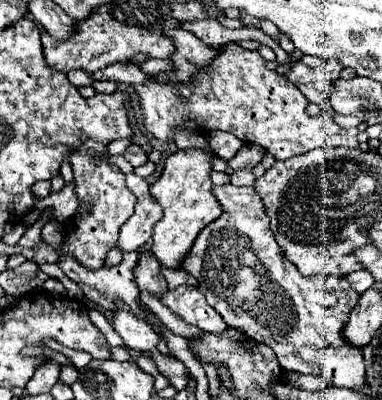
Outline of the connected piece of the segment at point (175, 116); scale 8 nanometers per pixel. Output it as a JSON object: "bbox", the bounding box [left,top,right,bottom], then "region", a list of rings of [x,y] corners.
{"bbox":[133,29,358,159],"region":[[[171,29],[167,35],[175,43],[175,53],[169,57],[175,65],[171,73],[159,73],[151,75],[141,85],[133,85],[135,93],[139,95],[139,105],[143,111],[145,129],[159,141],[173,141],[175,129],[187,129],[187,131],[229,131],[237,135],[245,143],[261,145],[265,151],[269,151],[275,159],[289,159],[301,153],[307,153],[311,149],[321,147],[348,147],[358,146],[358,129],[344,129],[326,114],[319,117],[311,117],[305,107],[309,99],[285,77],[277,71],[271,71],[267,67],[267,61],[257,51],[247,51],[239,43],[231,41],[221,47],[209,47],[205,45],[195,33],[185,29]]]}

